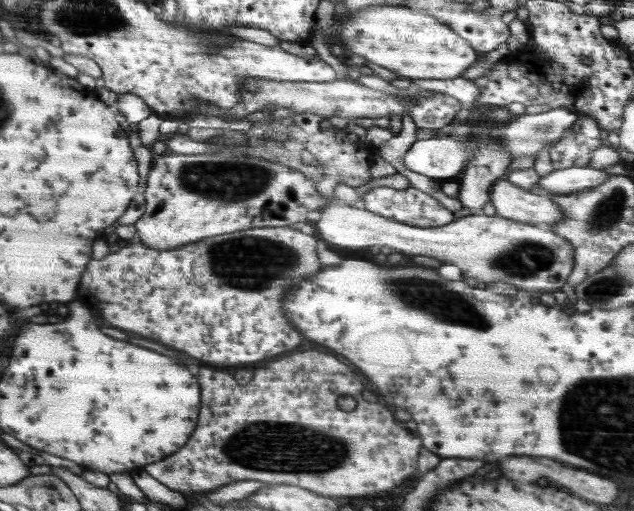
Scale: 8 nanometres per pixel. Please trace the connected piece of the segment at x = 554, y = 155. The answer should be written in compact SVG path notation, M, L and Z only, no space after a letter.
M581 132L563 139L549 150L551 167L554 171L571 167L589 166L593 151L601 147L599 139L589 139Z

